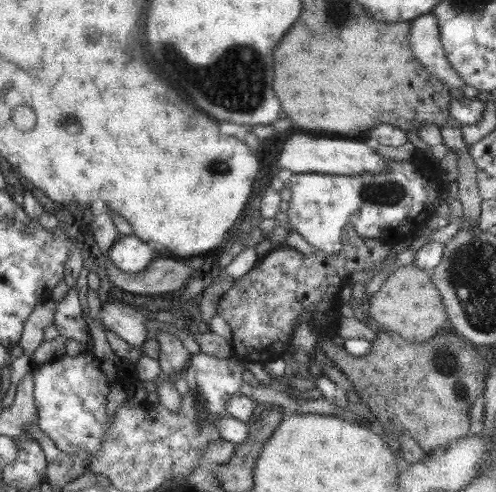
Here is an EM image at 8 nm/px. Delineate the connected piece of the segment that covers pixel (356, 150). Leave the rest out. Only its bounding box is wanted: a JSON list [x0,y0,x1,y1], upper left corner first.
[278,134,387,175]

